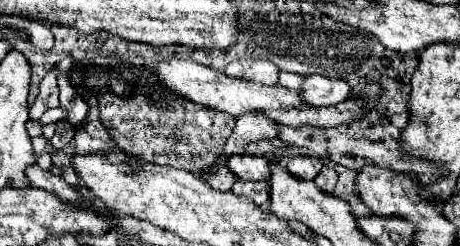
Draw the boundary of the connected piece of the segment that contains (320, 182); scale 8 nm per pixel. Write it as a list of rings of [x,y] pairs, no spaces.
[[[325,166],[325,168],[319,172],[319,176],[315,178],[315,184],[317,184],[317,188],[319,188],[321,192],[331,194],[333,188],[335,188],[335,184],[337,184],[337,172],[335,172],[335,168],[333,168],[333,166]]]

